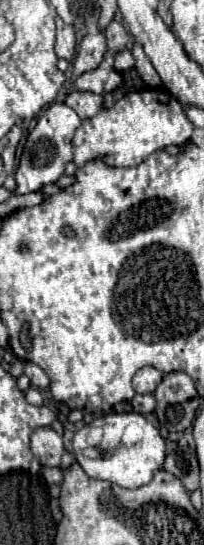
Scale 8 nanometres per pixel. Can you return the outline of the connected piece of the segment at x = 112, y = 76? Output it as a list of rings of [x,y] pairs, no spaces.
[[[107,51],[103,61],[99,63],[99,67],[95,71],[83,73],[75,79],[73,89],[77,91],[93,91],[93,93],[109,93],[115,87],[119,87],[123,81],[121,73],[115,71],[113,67],[113,55]]]

